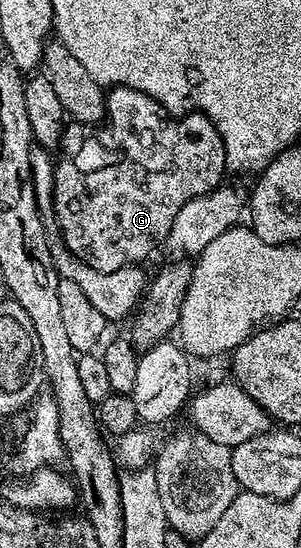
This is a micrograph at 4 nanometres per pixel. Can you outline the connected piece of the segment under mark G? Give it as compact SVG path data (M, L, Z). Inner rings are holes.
M117 85L115 87L109 88L106 93L106 120L99 127L89 128L87 131L85 126L79 123L72 123L65 128L64 136L60 138L60 144L58 149L58 154L60 153L60 162L56 165L56 217L60 220L60 233L64 236L64 245L69 249L70 252L73 253L74 256L80 260L79 264L81 266L87 267L94 272L98 273L113 273L114 271L118 271L119 269L126 269L129 267L139 266L140 261L144 261L148 256L151 255L152 252L156 249L156 244L158 246L165 240L168 232L171 229L171 225L174 223L175 216L178 215L178 211L181 211L182 207L185 207L188 200L194 200L194 198L202 195L206 195L211 192L217 186L221 184L222 178L220 176L223 173L226 173L226 166L224 163L224 155L223 150L224 144L222 143L222 139L220 138L220 132L214 127L214 123L211 119L208 118L204 113L186 113L183 114L179 119L175 116L167 113L159 103L157 103L154 99L150 99L150 95L146 95L142 91L138 91L137 89L131 89L130 87L126 87L125 85Z

